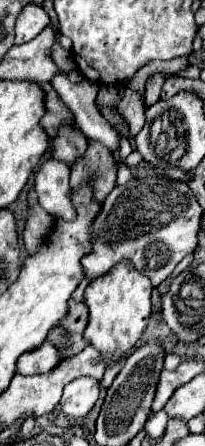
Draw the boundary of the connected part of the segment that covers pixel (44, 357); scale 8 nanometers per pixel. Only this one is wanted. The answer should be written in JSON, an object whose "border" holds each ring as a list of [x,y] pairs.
{"border":[[[44,342],[42,346],[38,346],[38,350],[30,350],[30,354],[22,354],[22,358],[18,358],[16,372],[18,374],[40,374],[40,372],[52,370],[58,362],[60,362],[58,350],[50,342]]]}

